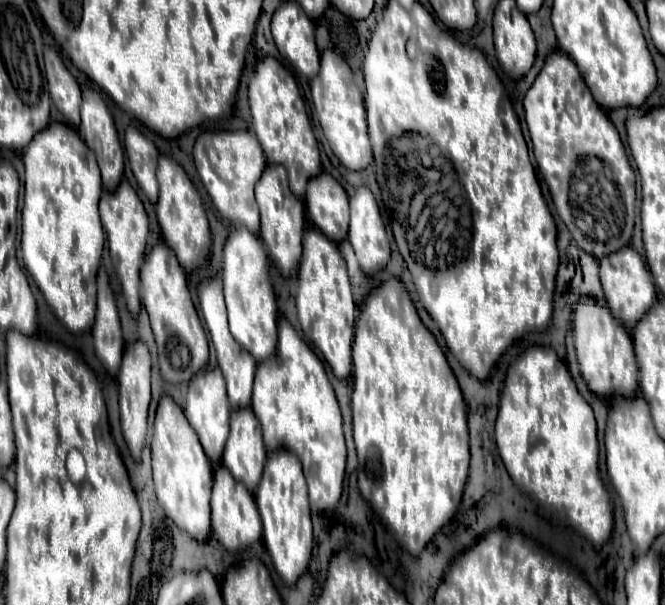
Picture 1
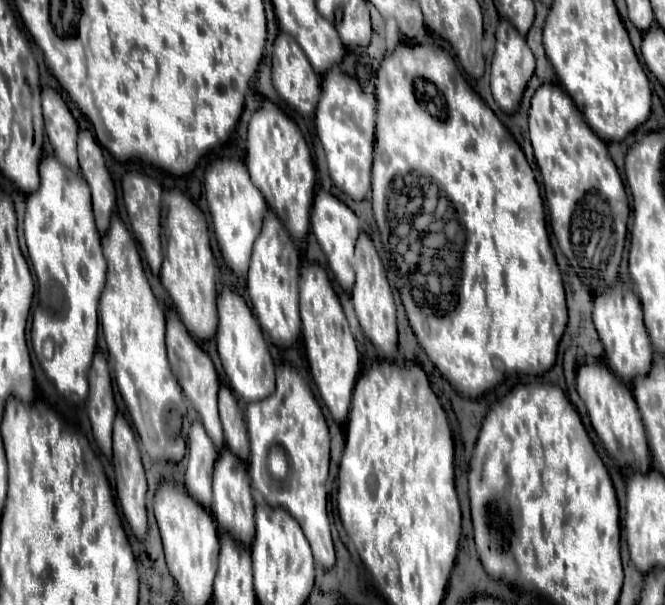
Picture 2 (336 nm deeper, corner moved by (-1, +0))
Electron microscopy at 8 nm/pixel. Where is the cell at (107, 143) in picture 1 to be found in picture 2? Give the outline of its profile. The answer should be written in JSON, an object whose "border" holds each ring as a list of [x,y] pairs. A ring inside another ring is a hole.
{"border":[[[88,129],[78,131],[78,157],[80,157],[80,169],[86,177],[90,189],[92,189],[92,205],[94,205],[94,217],[96,227],[100,235],[106,233],[110,225],[110,215],[116,203],[114,183],[106,169],[102,147],[98,145],[96,137]]]}

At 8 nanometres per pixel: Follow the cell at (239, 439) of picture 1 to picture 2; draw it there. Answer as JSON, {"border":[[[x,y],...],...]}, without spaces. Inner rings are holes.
{"border":[[[224,447],[218,453],[216,465],[214,465],[214,503],[212,513],[218,523],[220,531],[228,531],[234,539],[250,545],[254,539],[254,499],[250,489],[250,475],[248,465],[242,463],[228,447]]]}

